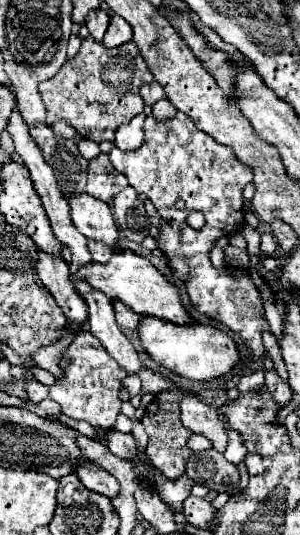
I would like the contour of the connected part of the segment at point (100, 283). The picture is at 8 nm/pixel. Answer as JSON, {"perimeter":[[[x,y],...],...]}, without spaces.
{"perimeter":[[[115,251],[113,257],[107,263],[89,263],[79,269],[75,279],[85,279],[91,283],[91,287],[103,291],[111,299],[123,301],[127,307],[131,307],[139,315],[151,315],[159,319],[167,319],[177,325],[193,323],[193,317],[187,313],[185,305],[181,303],[181,293],[175,283],[171,283],[155,265],[149,263],[149,259],[133,253],[133,251]]]}

